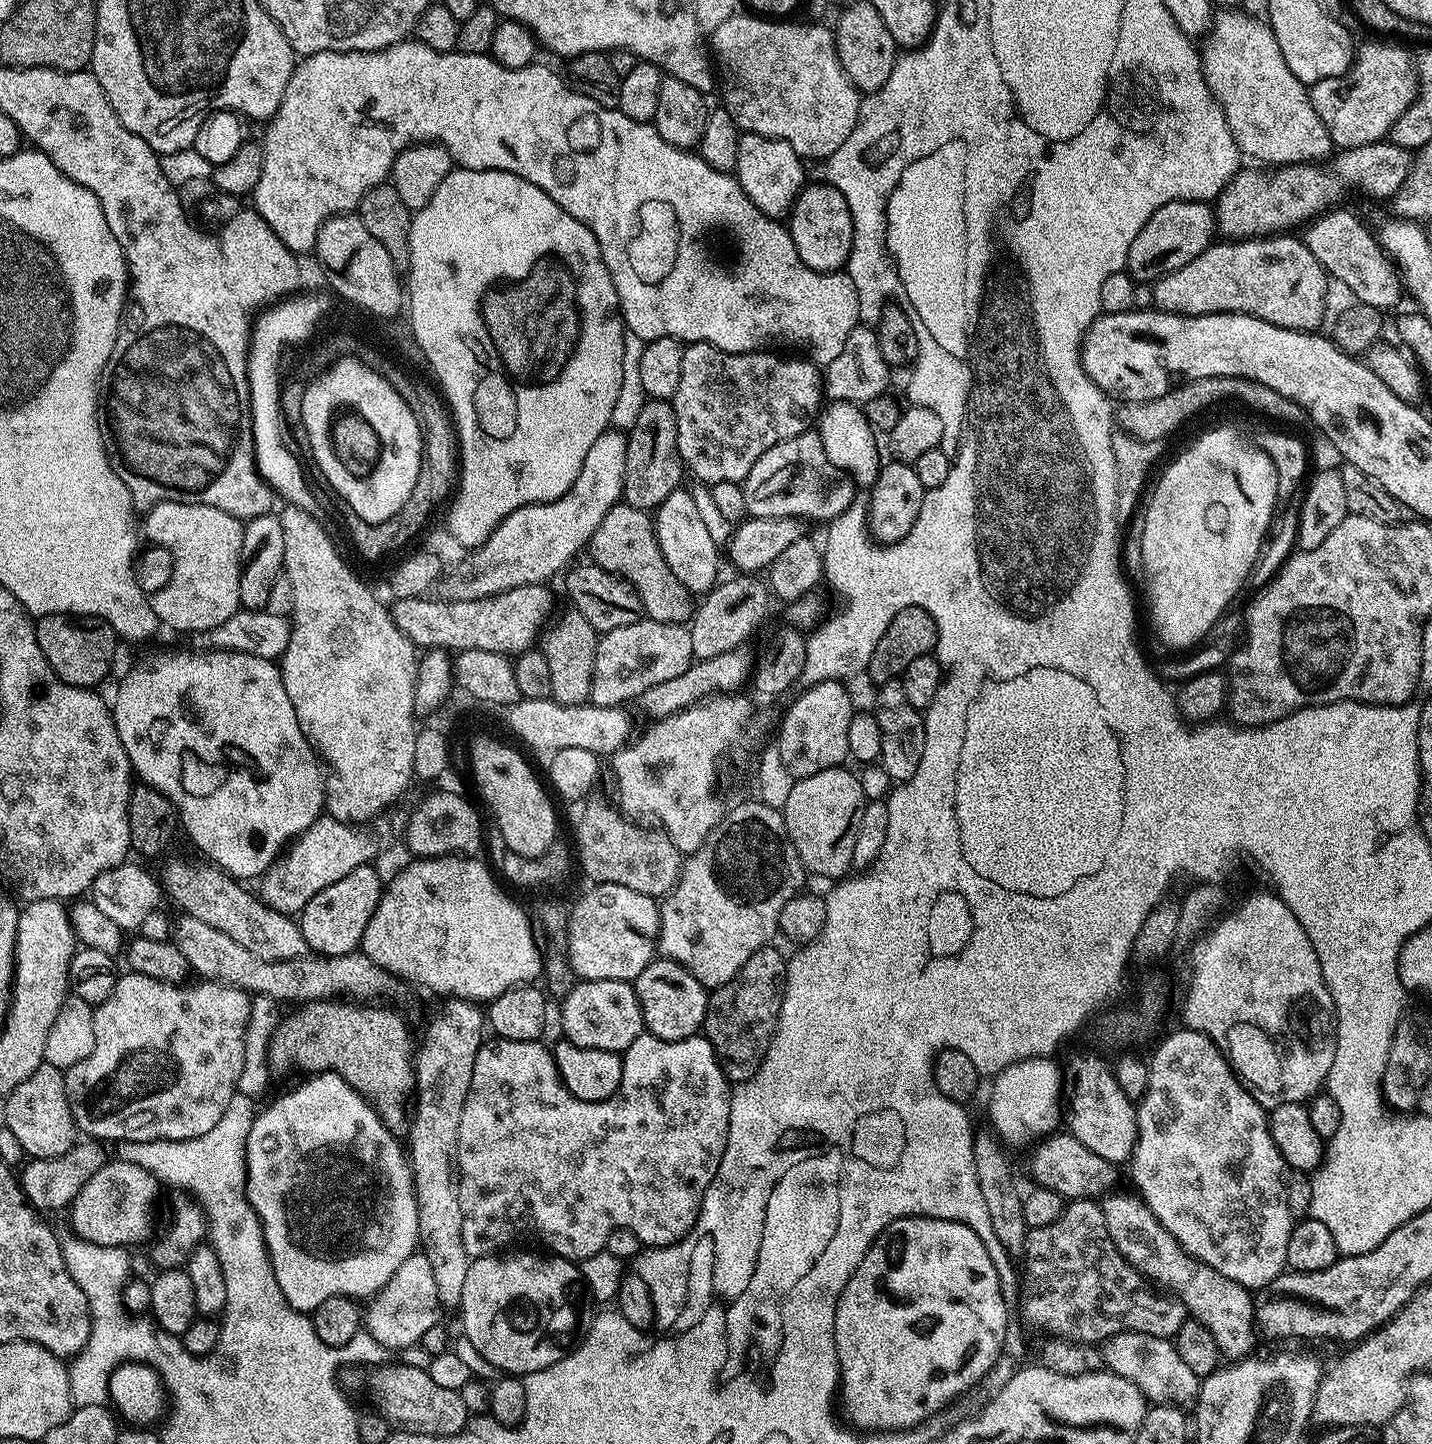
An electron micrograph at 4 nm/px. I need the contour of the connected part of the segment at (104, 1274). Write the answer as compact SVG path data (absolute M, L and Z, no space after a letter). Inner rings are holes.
M79 1238L71 1239L65 1239L62 1244L64 1261L74 1278L74 1282L78 1282L78 1286L82 1286L82 1290L88 1299L90 1314L92 1315L92 1333L90 1338L86 1342L84 1349L76 1356L71 1357L70 1367L68 1368L70 1398L73 1405L76 1408L85 1408L86 1406L104 1404L109 1399L109 1376L117 1367L121 1364L127 1364L128 1361L148 1364L159 1373L162 1381L172 1380L172 1376L168 1376L168 1340L164 1340L164 1336L156 1336L156 1332L152 1332L152 1328L148 1328L148 1324L144 1324L148 1317L147 1315L133 1314L124 1308L123 1289L130 1279L127 1251L124 1248L98 1246ZM144 1332L152 1332L152 1340L144 1340Z

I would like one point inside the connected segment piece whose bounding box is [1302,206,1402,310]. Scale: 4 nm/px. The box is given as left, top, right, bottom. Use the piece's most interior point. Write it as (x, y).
(1345, 247)

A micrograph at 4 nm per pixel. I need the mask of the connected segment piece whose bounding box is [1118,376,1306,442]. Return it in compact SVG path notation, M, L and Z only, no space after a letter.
M1215 376L1214 378L1202 378L1177 384L1166 394L1162 394L1153 400L1138 400L1128 402L1119 409L1118 424L1129 437L1137 441L1163 441L1163 436L1171 434L1175 428L1180 428L1191 416L1199 414L1203 408L1216 404L1219 400L1228 400L1233 396L1241 400L1248 408L1256 412L1265 412L1272 420L1281 420L1284 424L1305 423L1306 413L1298 402L1286 398L1286 394L1278 394L1278 390L1270 390L1270 386L1262 386L1262 382L1254 382L1237 376Z

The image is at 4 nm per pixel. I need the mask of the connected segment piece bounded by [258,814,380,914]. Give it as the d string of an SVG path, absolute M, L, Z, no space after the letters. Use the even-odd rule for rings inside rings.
M327 814L321 815L299 838L291 841L287 851L264 873L259 881L259 899L275 912L298 914L306 902L318 894L318 890L334 886L334 882L338 882L338 878L346 878L350 870L375 861L380 852L380 836L370 829L368 826L355 828Z

